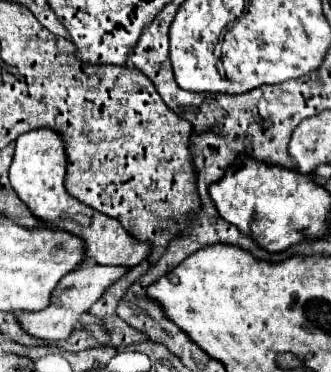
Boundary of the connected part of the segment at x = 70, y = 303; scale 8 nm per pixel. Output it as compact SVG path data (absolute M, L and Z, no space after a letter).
M84 261L76 271L70 271L60 279L60 287L56 287L56 295L52 295L52 303L42 311L24 311L18 313L18 323L24 327L24 331L32 337L44 339L44 341L58 341L70 337L80 317L102 297L102 293L122 275L126 273L126 267L108 267L98 265L92 261Z

